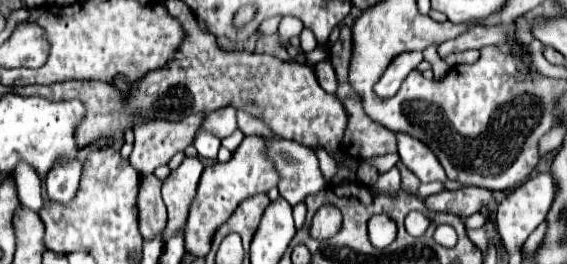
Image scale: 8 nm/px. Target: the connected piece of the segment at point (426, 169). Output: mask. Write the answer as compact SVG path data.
M396 133L398 137L398 153L402 163L422 181L422 183L432 183L438 181L444 185L444 189L448 191L456 191L462 189L464 185L460 185L458 181L448 181L440 161L436 159L436 155L416 137L410 137L408 133Z

